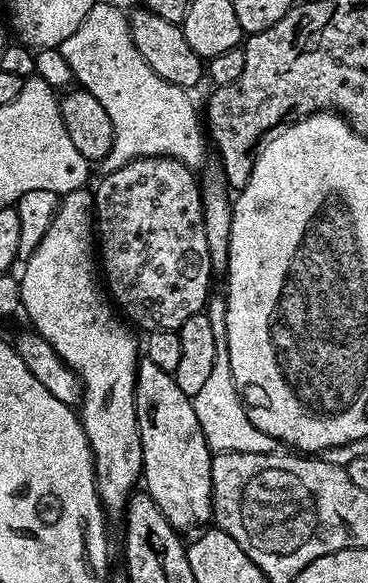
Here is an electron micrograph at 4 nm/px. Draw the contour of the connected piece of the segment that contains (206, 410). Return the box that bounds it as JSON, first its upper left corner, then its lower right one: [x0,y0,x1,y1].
[193,297,279,454]

